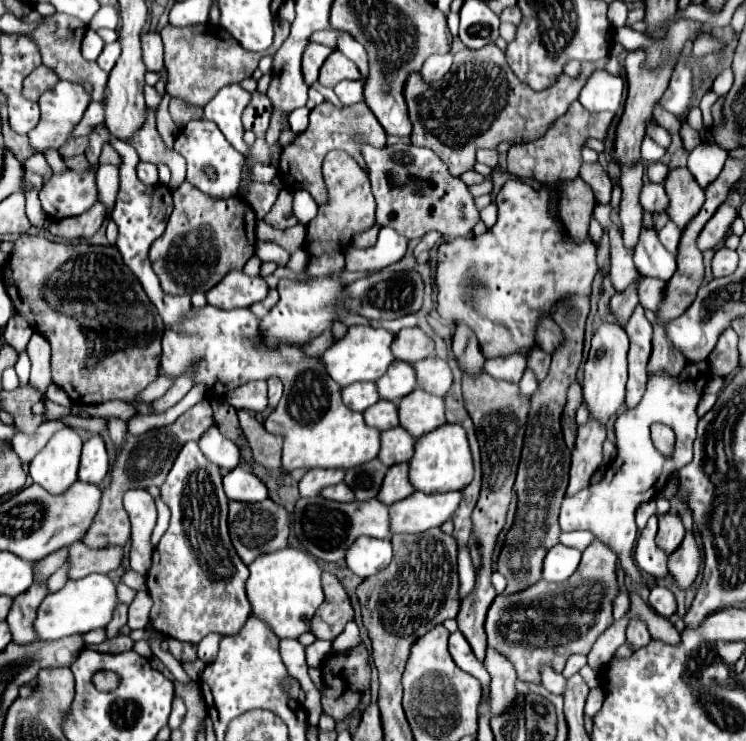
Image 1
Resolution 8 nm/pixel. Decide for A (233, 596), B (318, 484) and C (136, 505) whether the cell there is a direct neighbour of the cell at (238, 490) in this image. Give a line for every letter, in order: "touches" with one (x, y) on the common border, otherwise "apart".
A: touches (224, 490)
B: apart
C: apart

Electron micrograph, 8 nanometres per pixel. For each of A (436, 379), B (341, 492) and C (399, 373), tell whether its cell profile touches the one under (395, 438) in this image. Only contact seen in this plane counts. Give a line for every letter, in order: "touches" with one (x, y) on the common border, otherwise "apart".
A: apart
B: apart
C: apart

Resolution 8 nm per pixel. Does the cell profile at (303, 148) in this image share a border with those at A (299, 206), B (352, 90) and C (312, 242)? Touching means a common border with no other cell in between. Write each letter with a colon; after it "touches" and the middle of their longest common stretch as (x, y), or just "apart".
A: touches (309, 194)
B: touches (352, 104)
C: touches (323, 175)

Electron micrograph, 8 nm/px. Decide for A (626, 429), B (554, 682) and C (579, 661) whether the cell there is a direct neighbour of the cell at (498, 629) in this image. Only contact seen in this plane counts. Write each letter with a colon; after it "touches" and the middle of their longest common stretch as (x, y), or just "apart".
A: touches (608, 547)
B: touches (551, 668)
C: touches (569, 657)

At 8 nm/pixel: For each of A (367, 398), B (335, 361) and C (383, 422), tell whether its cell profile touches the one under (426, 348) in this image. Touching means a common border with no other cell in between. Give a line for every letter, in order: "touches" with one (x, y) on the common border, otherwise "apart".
A: apart
B: touches (391, 347)
C: apart

